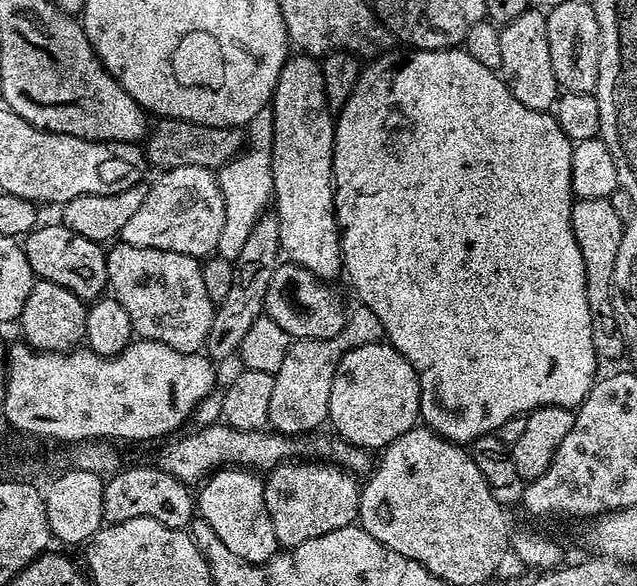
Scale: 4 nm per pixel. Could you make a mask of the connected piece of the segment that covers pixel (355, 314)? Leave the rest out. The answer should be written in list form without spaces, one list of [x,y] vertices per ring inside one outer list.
[[[363,304],[357,305],[357,308],[347,315],[344,328],[338,336],[327,338],[326,341],[310,341],[308,339],[297,339],[293,341],[287,350],[287,354],[278,372],[273,375],[275,380],[273,395],[270,399],[270,416],[268,417],[269,427],[279,434],[286,434],[292,437],[304,436],[317,431],[328,419],[330,387],[334,380],[334,372],[340,363],[341,356],[346,351],[362,347],[363,344],[378,343],[385,339],[385,329],[382,328],[382,322],[378,316],[366,308]]]

